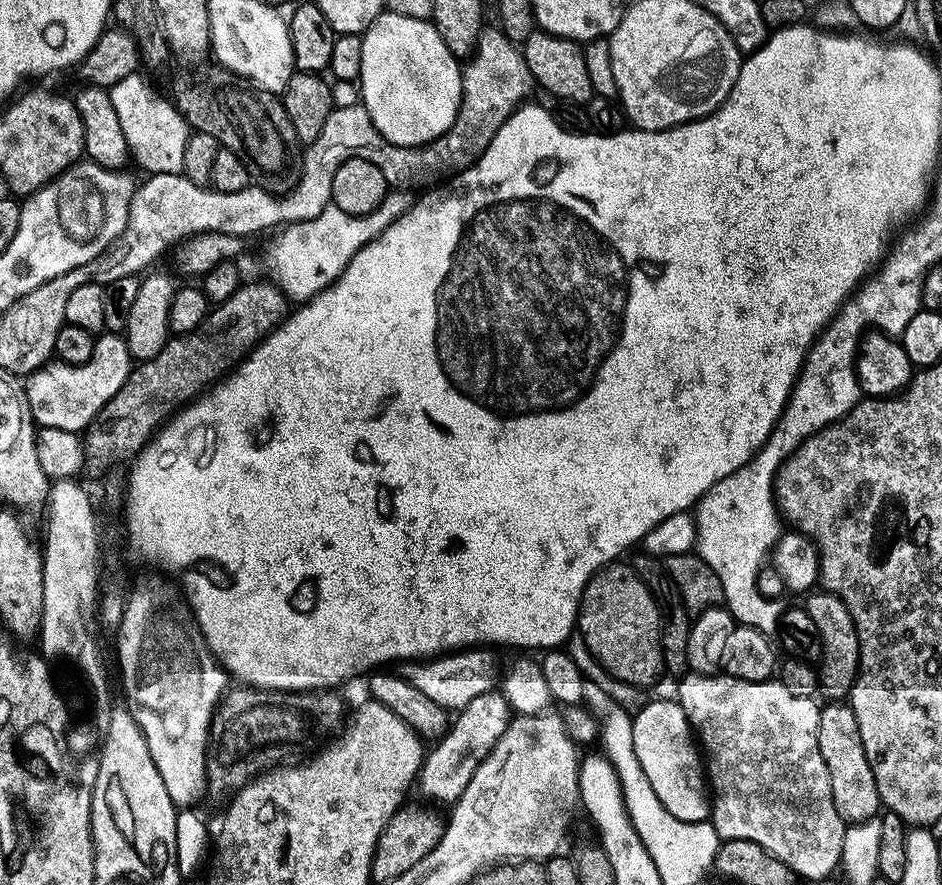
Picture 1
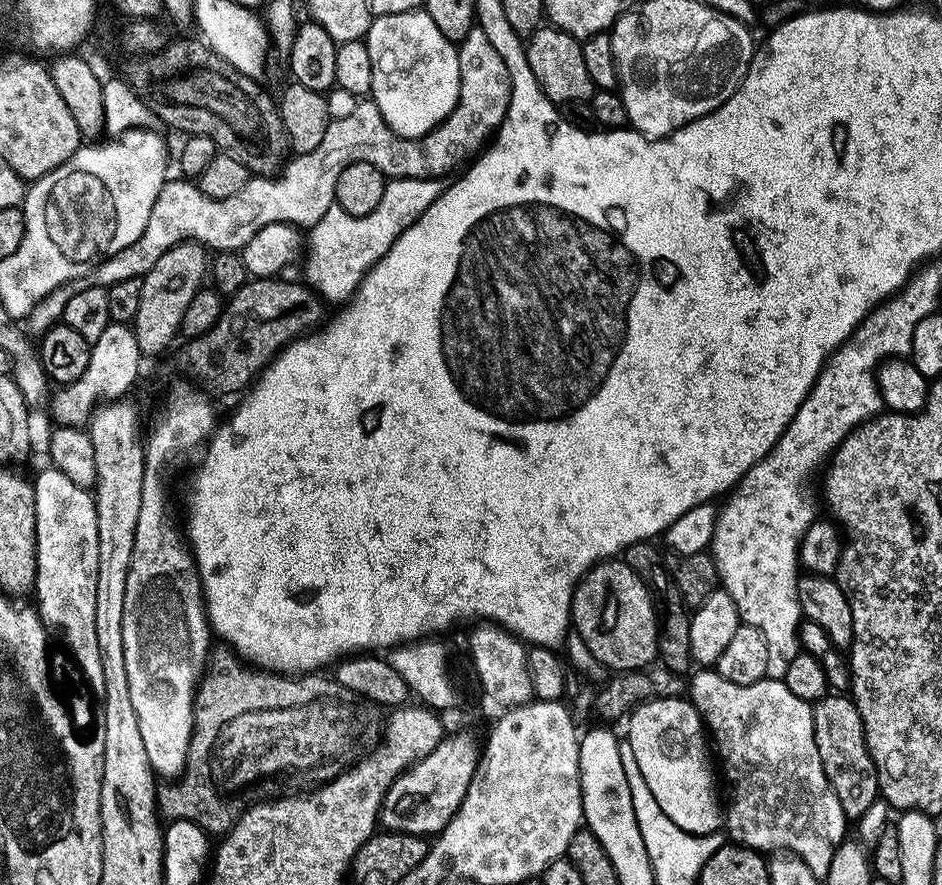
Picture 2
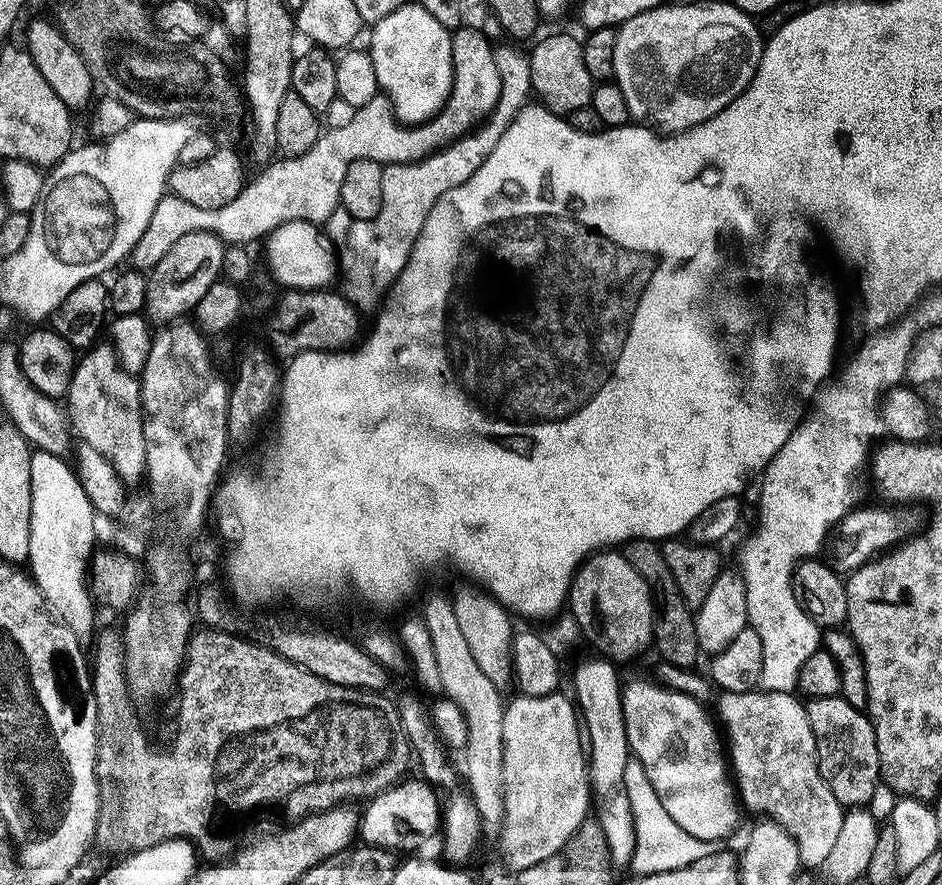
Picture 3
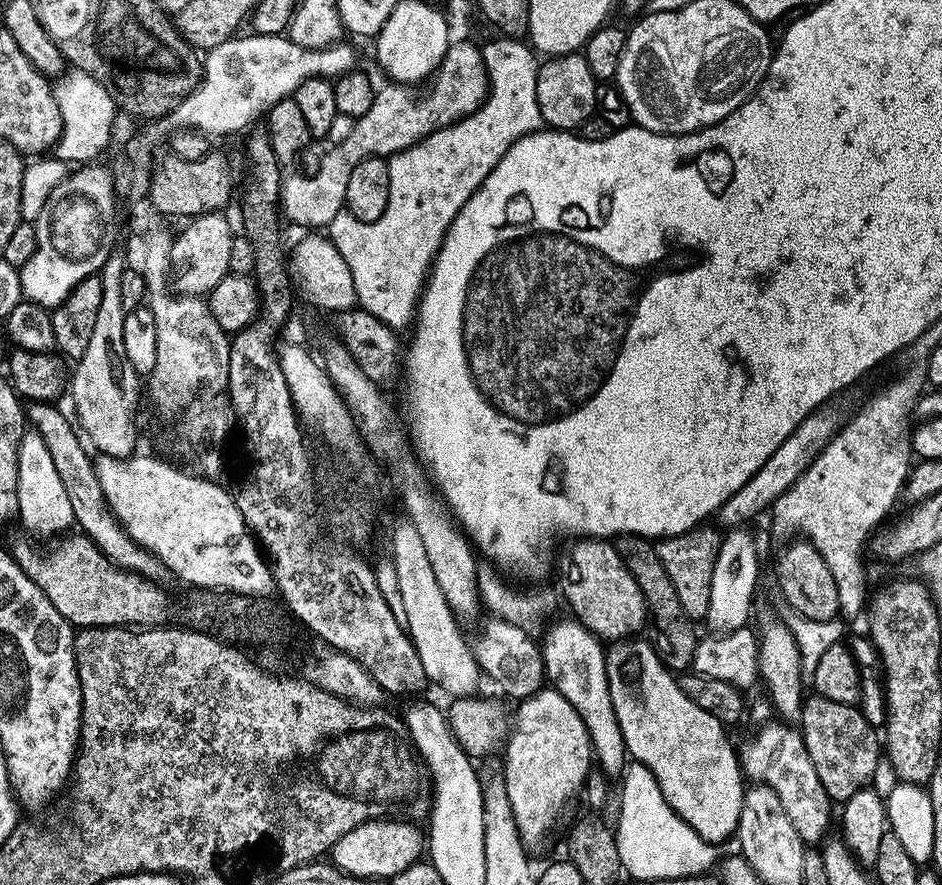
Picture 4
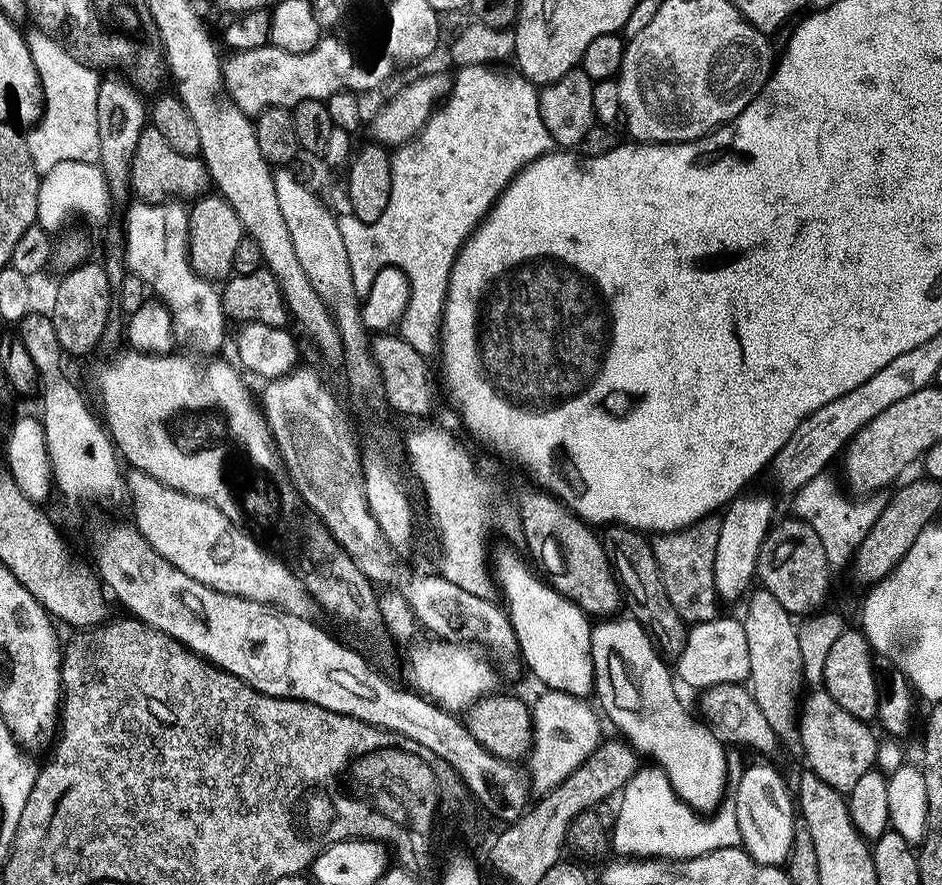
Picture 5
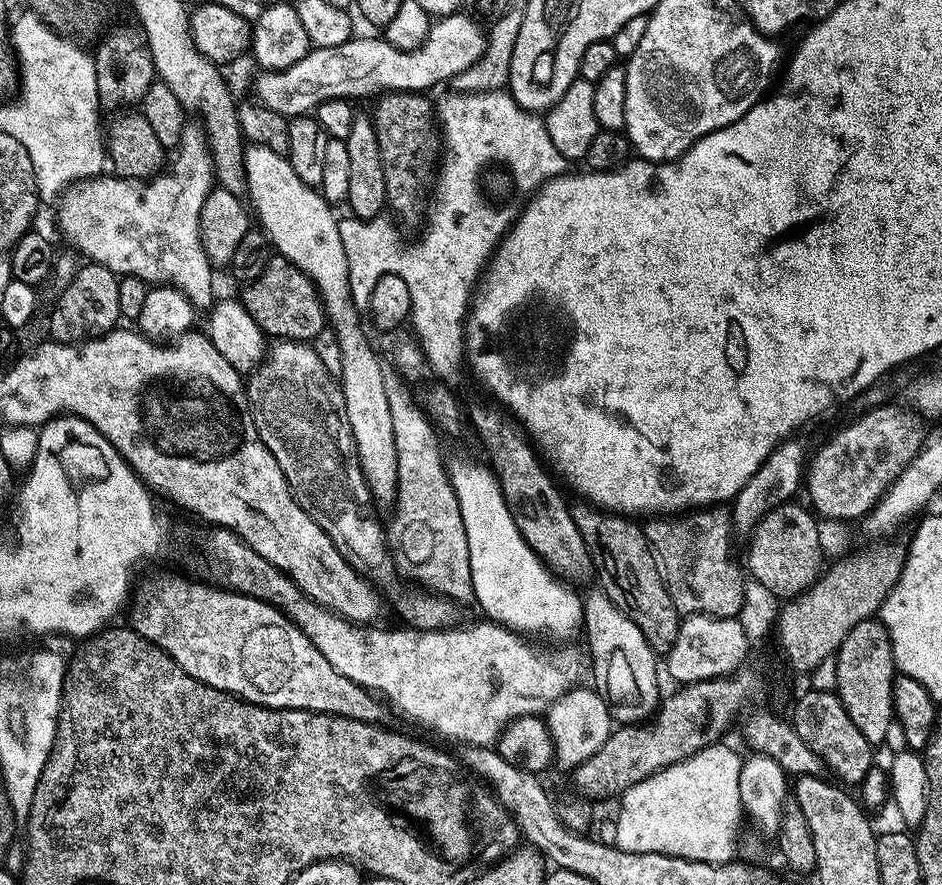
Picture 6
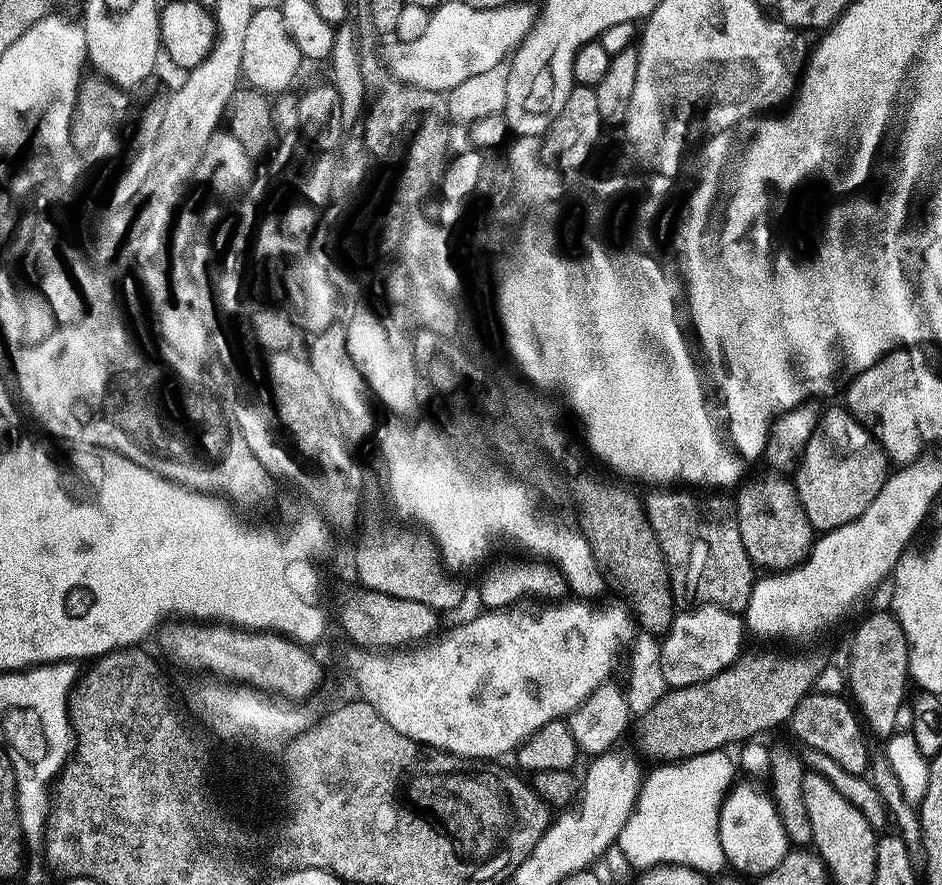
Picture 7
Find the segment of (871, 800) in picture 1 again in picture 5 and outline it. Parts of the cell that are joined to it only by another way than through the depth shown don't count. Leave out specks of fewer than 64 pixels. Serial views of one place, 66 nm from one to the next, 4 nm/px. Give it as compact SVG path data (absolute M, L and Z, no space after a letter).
M816 690L811 694L812 697L809 698L808 696L803 701L802 711L799 713L802 746L804 747L803 759L808 760L807 767L822 782L840 793L849 794L866 774L870 774L876 768L880 740L872 733L873 725L871 723L864 723L858 717L850 714L849 711L844 710L828 692Z

